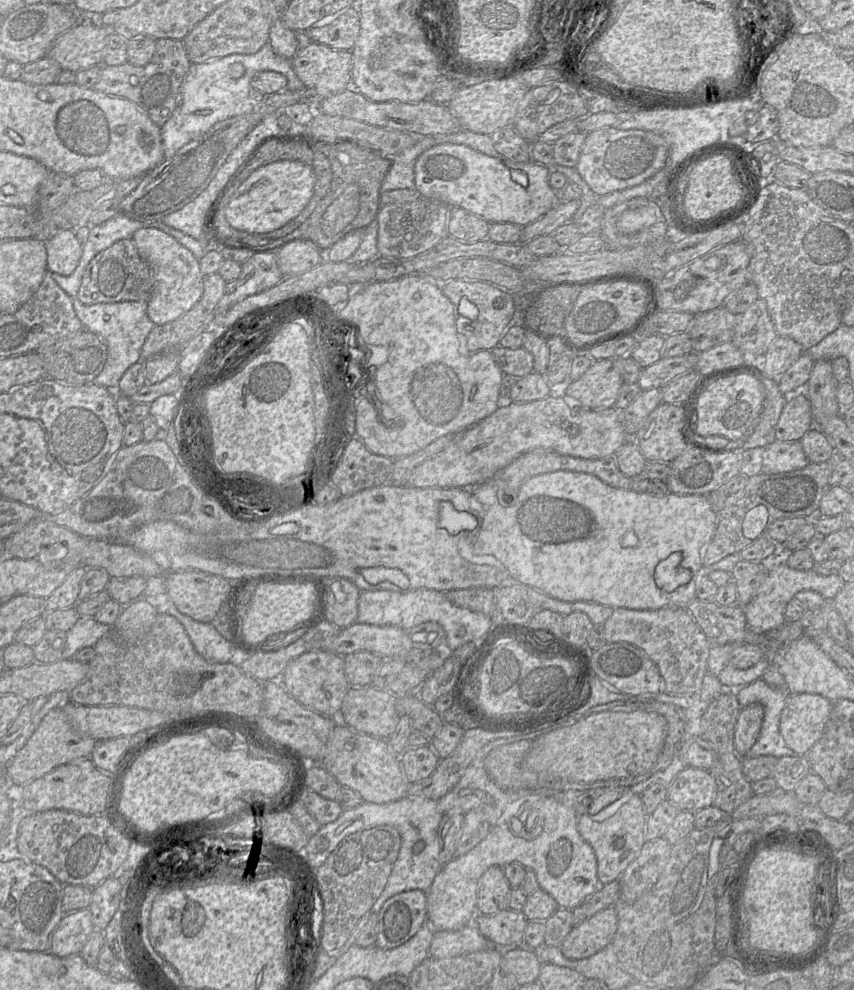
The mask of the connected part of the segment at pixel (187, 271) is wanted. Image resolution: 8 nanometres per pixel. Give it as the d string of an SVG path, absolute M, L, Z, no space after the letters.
M141 228L133 234L132 240L152 272L152 293L147 301L149 319L156 326L178 319L193 308L203 294L204 276L200 261L176 239L157 228Z

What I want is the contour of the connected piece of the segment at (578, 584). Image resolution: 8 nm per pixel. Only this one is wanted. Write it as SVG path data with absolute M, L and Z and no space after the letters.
M559 470L539 474L527 479L520 487L514 500L510 503L500 501L498 487L491 480L479 483L472 488L472 495L483 506L484 517L480 531L474 541L474 551L481 555L495 557L508 572L513 581L527 585L549 597L564 602L593 602L613 608L631 608L638 610L653 610L663 607L687 608L696 598L696 581L699 571L703 568L703 554L706 546L712 540L716 531L716 514L707 496L684 495L669 493L665 496L655 496L647 492L635 492L612 487L598 477L583 473Z

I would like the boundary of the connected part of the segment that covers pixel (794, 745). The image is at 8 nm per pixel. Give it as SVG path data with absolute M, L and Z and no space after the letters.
M789 694L781 712L779 730L795 754L806 756L820 740L832 706L833 702L818 694Z

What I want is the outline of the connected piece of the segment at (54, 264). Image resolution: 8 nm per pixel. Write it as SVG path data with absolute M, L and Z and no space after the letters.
M62 230L45 242L47 271L68 276L79 264L83 244L75 235L75 230Z

